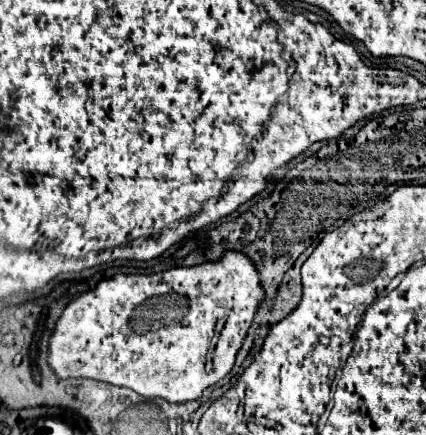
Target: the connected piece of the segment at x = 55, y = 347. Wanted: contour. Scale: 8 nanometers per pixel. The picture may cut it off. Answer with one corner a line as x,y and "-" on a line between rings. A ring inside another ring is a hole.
228,249
224,251
224,255
214,263
214,261
206,261
202,265
194,265
194,267
174,267
174,269
168,269
164,273
158,273
158,275
116,275
112,279
106,279
102,283
98,283
96,289
76,297
66,309
64,313
60,315
58,323
56,323
56,331
52,335
52,341
50,341
50,355
48,355
48,363
50,367
56,371
56,375
60,379
66,379
66,377
90,377
90,379
96,379
96,381
106,381
106,383
112,383
112,385
120,385
120,387
130,387
134,389
136,393
140,393
142,397
162,397
170,403
186,403
186,401
194,401
202,395
202,391
210,385
214,385
216,381
220,381
234,365
236,361
236,353
240,351
244,339
246,339
246,333
252,325
252,319
254,315
258,313
260,305
264,303
264,287
262,287
262,281
260,281
260,271
256,267
256,263
242,251
236,251
236,249

